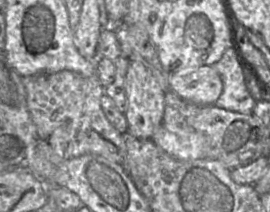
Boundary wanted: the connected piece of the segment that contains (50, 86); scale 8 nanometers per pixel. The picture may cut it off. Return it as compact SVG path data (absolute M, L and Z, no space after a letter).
M71 71L36 74L21 78L26 92L27 107L38 136L46 140L60 125L68 127L67 150L71 158L84 154L97 154L122 165L126 154L123 132L114 128L101 108L101 98L106 87L102 86L96 74L85 78Z

